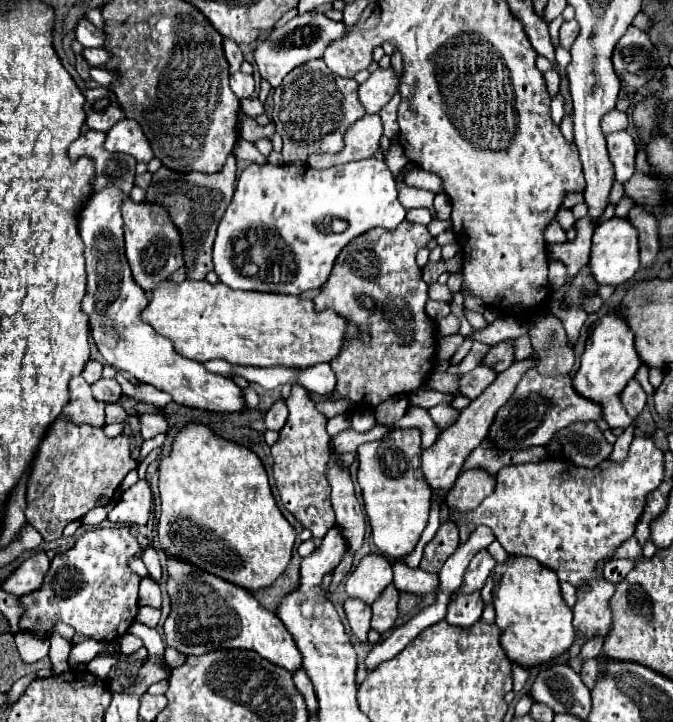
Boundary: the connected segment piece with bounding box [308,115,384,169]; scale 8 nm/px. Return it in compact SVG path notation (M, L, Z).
M364 115L362 119L358 119L358 123L354 123L346 135L346 147L344 151L336 153L336 155L312 155L308 159L308 165L314 169L328 169L328 167L338 167L344 165L348 161L360 161L360 159L368 159L374 157L374 153L380 149L380 139L384 135L382 129L382 121L378 115Z

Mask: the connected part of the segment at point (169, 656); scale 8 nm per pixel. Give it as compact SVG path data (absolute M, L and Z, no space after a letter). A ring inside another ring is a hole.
M171 647L165 649L164 657L166 663L172 668L182 665L186 660L186 655L180 653L176 649L172 649Z

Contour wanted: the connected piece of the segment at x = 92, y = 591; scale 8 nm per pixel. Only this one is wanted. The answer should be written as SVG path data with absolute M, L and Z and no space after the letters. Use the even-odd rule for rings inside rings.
M96 527L80 535L72 549L50 561L48 575L40 589L18 597L24 613L20 629L38 637L50 637L56 623L66 623L88 639L114 641L128 633L138 611L140 577L126 565L128 557L142 549L128 527Z

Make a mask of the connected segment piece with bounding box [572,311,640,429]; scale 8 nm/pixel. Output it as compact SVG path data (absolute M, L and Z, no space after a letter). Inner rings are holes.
M610 311L594 325L588 341L590 343L586 343L584 347L580 369L572 385L580 395L586 395L586 399L592 399L602 405L604 419L610 425L610 429L616 429L616 427L626 429L632 425L632 417L620 405L618 395L640 367L640 357L636 355L636 347L632 343L632 331L628 331L628 323L624 323L624 319L616 319L616 315L612 315Z

